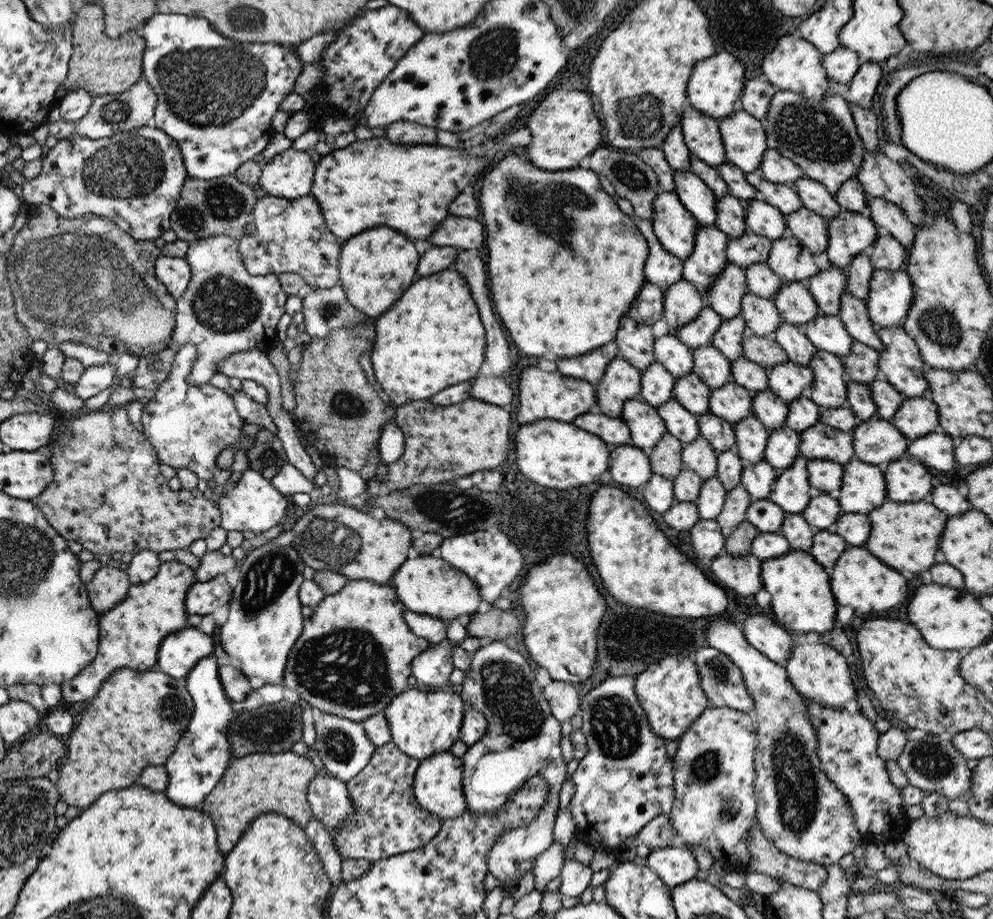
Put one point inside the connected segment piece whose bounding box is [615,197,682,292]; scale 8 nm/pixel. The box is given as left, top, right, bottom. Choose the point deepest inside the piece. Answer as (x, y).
(660, 268)

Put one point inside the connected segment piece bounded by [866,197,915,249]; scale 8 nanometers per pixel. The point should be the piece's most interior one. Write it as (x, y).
(889, 219)

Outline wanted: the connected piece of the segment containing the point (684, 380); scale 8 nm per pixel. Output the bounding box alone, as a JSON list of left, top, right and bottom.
[673,372,710,416]

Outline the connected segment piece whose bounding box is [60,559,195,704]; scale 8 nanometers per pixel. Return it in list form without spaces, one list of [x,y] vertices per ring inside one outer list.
[[[175,559],[161,562],[155,576],[147,582],[132,584],[127,590],[126,598],[115,604],[111,610],[97,615],[99,621],[99,638],[97,638],[97,654],[93,660],[71,681],[61,683],[61,701],[81,702],[93,698],[107,676],[111,676],[119,668],[127,668],[145,672],[151,670],[157,662],[157,650],[161,640],[171,632],[183,629],[185,624],[185,594],[187,588],[195,582],[193,569],[179,563]]]

